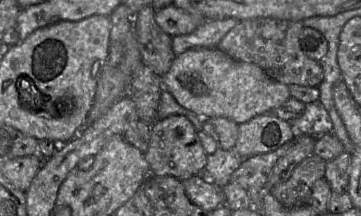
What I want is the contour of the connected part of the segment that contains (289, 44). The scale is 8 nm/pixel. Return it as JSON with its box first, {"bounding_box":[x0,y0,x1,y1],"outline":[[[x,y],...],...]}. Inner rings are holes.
{"bounding_box":[217,17,323,87],"outline":[[[270,17],[239,20],[222,38],[217,49],[235,60],[258,65],[269,77],[278,82],[318,87],[323,81],[323,68],[319,62],[309,59],[302,52],[299,36],[303,28],[302,21]]]}

